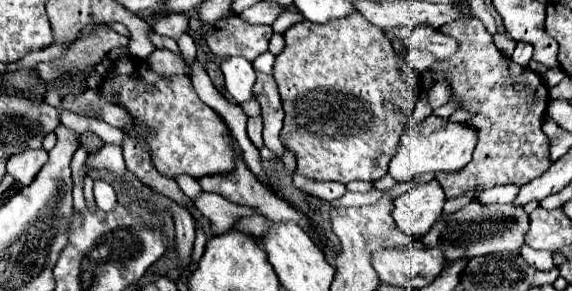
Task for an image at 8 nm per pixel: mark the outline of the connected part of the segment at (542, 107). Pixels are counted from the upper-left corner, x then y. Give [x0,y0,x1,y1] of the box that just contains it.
[405,31,551,199]

